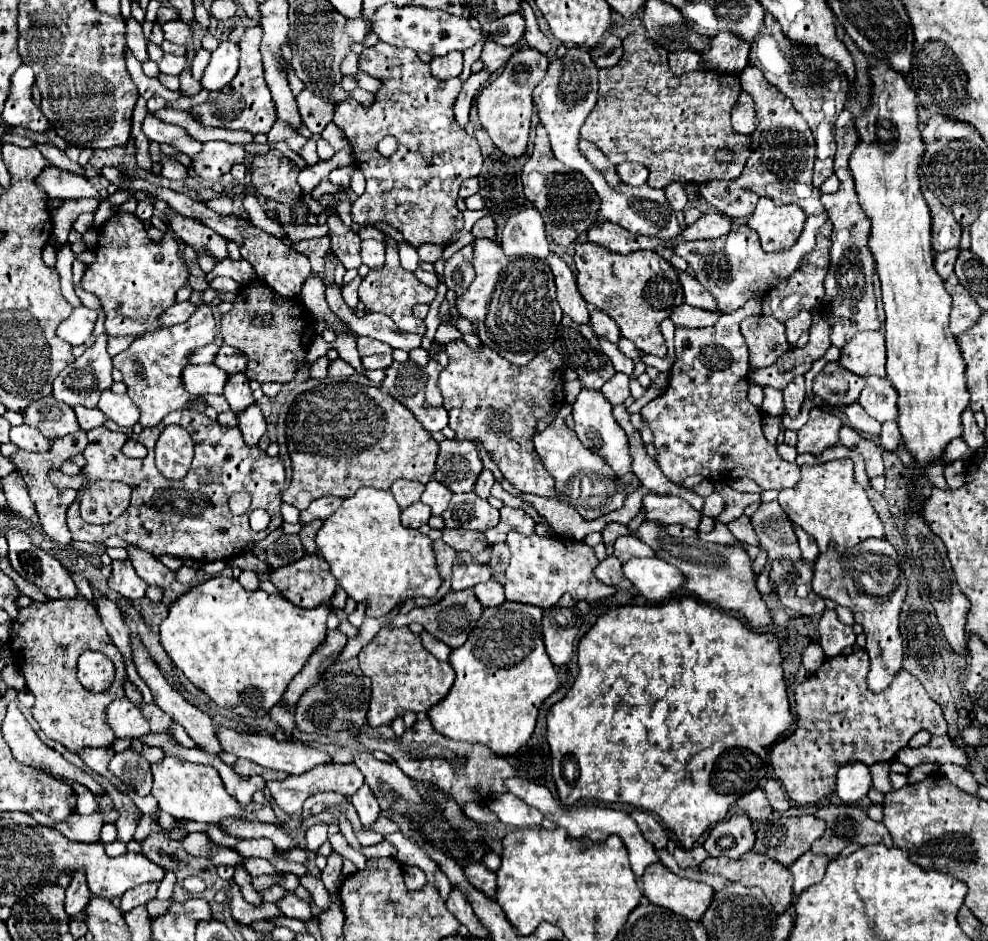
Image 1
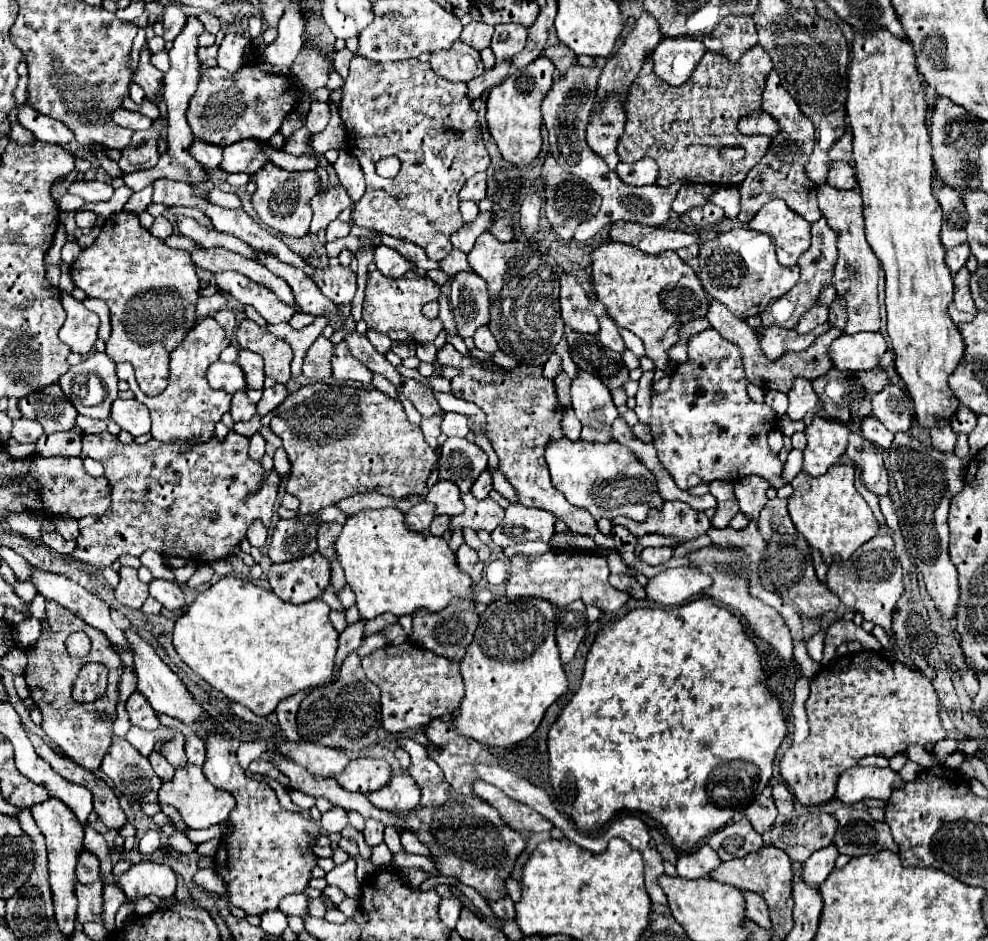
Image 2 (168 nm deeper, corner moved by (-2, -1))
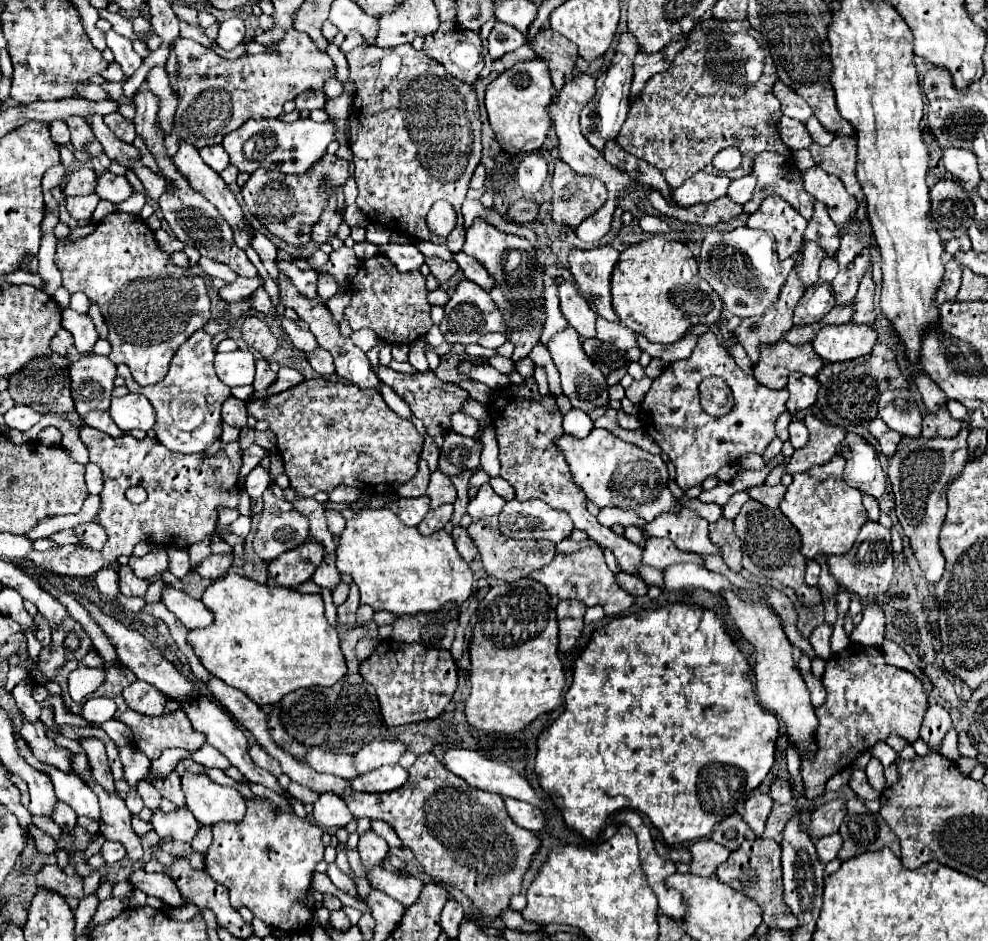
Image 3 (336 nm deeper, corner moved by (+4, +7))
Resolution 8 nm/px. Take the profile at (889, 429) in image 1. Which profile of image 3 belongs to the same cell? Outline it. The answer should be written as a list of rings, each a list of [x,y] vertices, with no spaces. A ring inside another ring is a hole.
[[[963,420],[963,426],[955,438],[903,438],[897,452],[889,458],[889,480],[895,494],[895,512],[899,524],[911,542],[911,550],[919,560],[925,578],[931,582],[939,582],[945,570],[945,558],[939,550],[939,530],[947,514],[945,492],[949,482],[961,474],[969,460],[967,436],[969,420]]]

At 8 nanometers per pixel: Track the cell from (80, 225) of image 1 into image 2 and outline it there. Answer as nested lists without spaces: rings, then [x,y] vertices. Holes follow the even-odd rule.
[[[77,212],[75,214],[75,224],[77,228],[93,228],[95,224],[95,212]]]

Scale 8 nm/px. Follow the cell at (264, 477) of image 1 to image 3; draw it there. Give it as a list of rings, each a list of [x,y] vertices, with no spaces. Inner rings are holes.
[[[85,426],[79,434],[81,442],[89,450],[91,462],[103,470],[105,486],[101,492],[101,510],[97,520],[107,530],[109,540],[101,552],[81,546],[61,546],[47,552],[31,550],[23,560],[39,568],[41,572],[89,578],[119,556],[131,556],[137,542],[155,542],[167,550],[187,548],[195,542],[201,542],[215,530],[219,506],[237,508],[237,476],[241,468],[239,442],[227,444],[215,456],[205,456],[175,454],[149,436],[143,440],[137,440],[133,436],[111,438],[109,434],[89,426]],[[131,486],[145,488],[145,492],[149,494],[145,504],[131,504],[125,498],[125,490]]]

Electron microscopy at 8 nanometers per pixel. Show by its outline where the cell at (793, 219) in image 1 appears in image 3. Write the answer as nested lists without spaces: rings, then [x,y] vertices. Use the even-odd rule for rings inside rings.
[[[767,196],[759,210],[749,216],[747,226],[771,232],[775,236],[775,252],[781,260],[785,260],[797,258],[807,220],[781,196]]]

